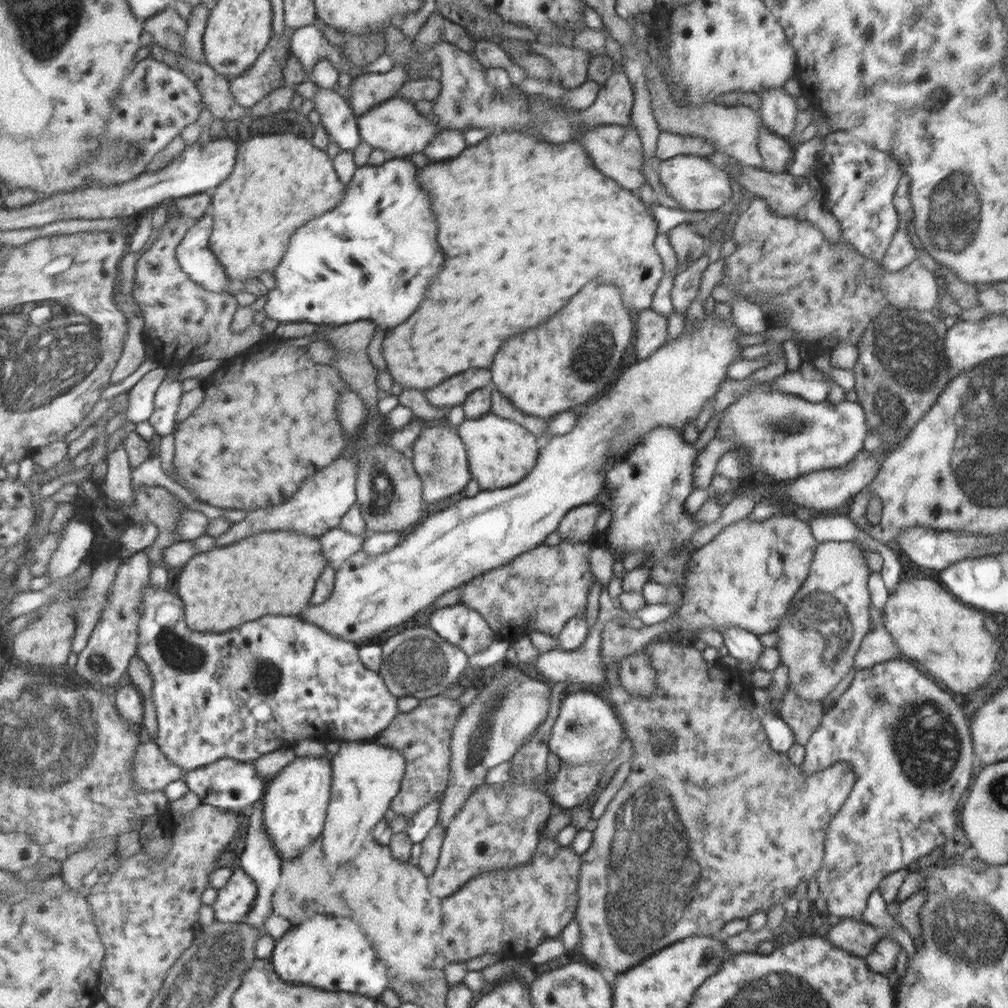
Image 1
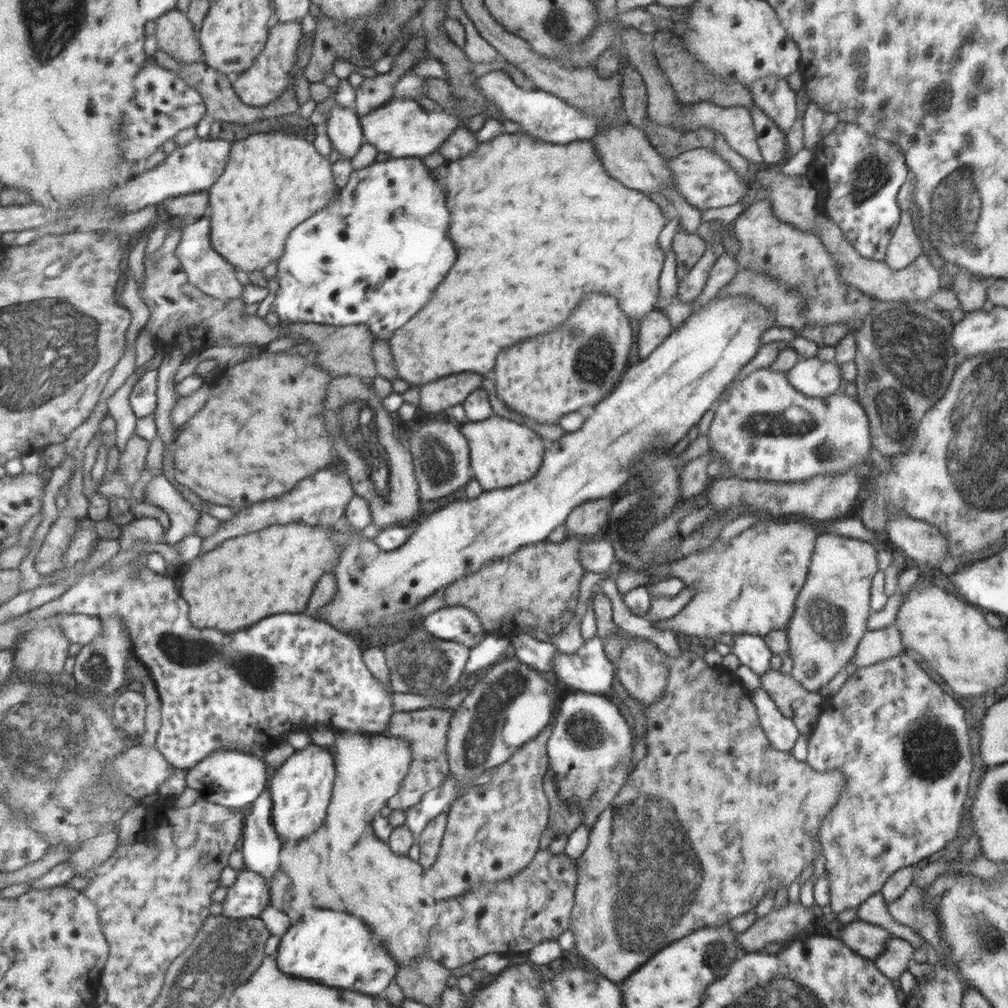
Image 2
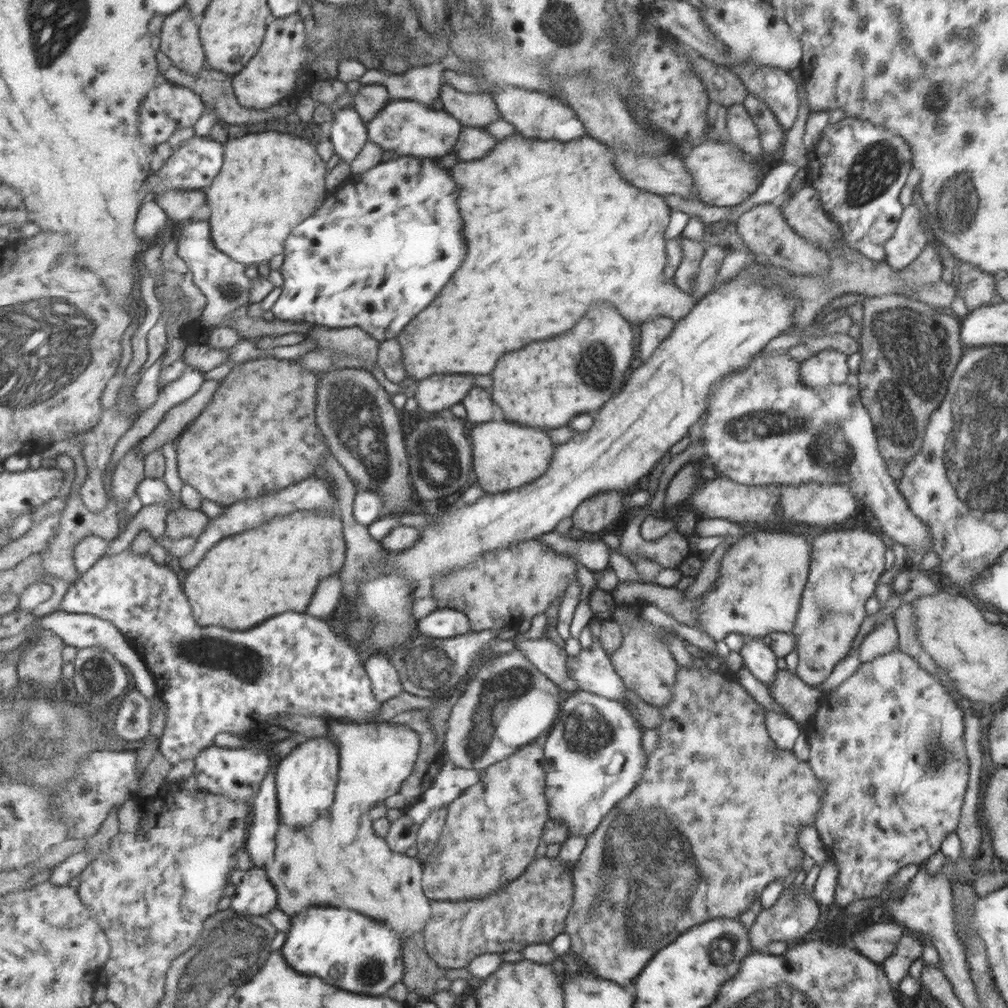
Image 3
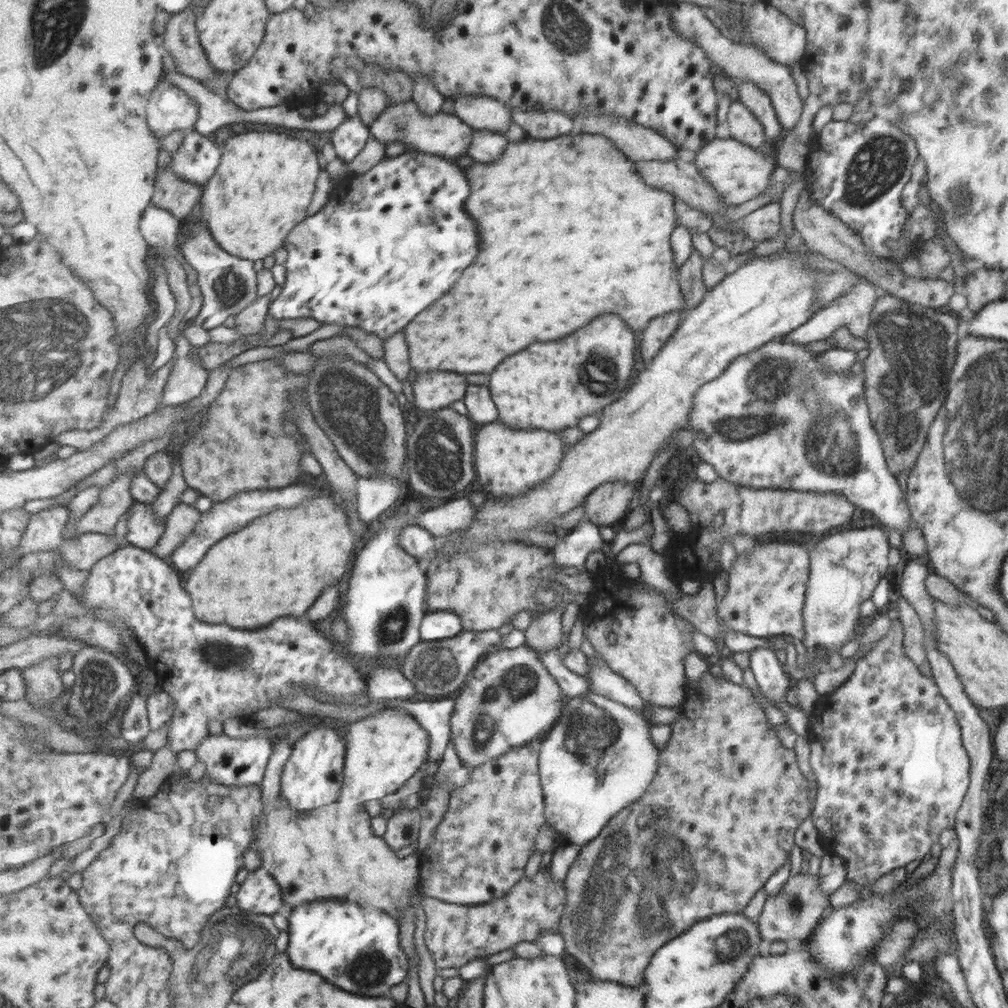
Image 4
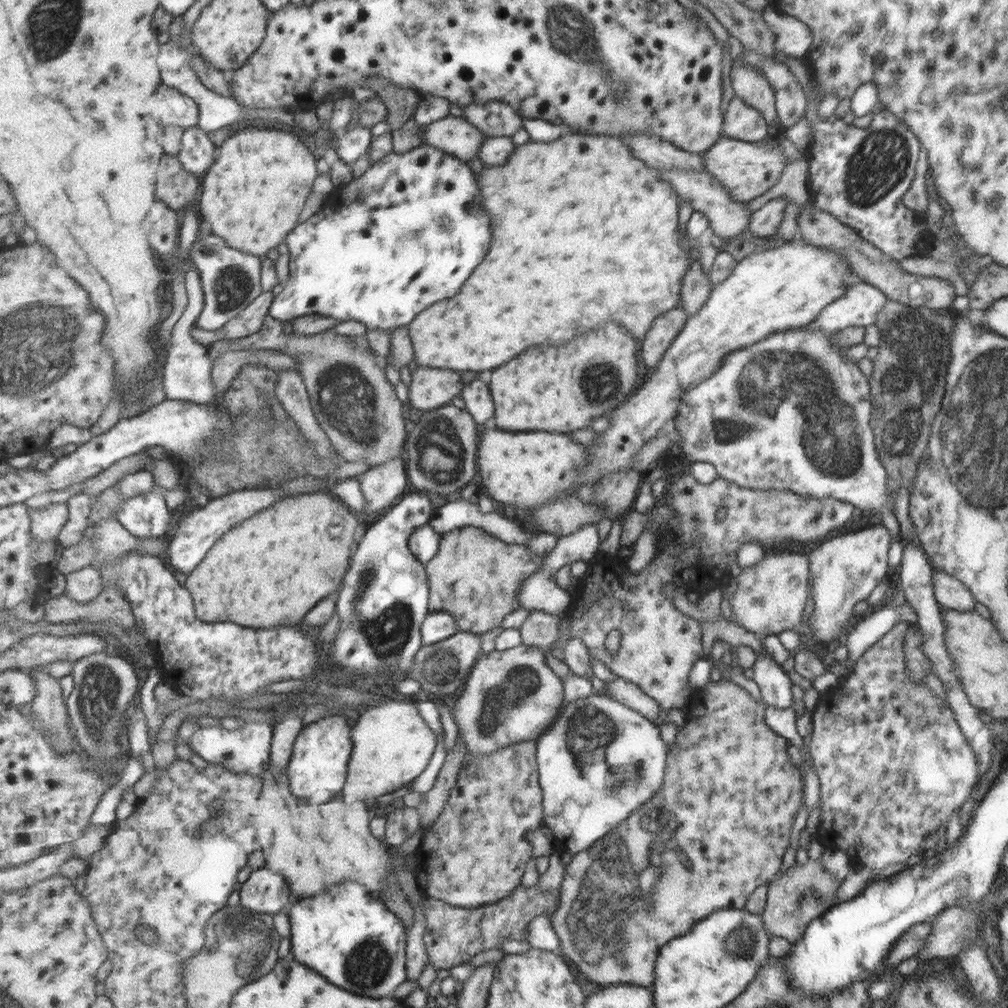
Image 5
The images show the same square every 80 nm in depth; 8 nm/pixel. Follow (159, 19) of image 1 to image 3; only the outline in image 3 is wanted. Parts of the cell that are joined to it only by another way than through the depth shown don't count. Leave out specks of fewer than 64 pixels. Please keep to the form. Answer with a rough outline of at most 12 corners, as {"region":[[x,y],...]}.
{"region":[[188,6],[163,20],[160,51],[179,69],[208,66]]}

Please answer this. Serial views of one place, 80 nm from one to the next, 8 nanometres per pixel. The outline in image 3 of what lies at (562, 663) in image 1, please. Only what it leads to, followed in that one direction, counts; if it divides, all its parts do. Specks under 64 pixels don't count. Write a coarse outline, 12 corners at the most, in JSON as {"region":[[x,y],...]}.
{"region":[[602,618],[587,622],[591,645],[568,657],[581,689],[625,702],[627,687],[598,641]]}

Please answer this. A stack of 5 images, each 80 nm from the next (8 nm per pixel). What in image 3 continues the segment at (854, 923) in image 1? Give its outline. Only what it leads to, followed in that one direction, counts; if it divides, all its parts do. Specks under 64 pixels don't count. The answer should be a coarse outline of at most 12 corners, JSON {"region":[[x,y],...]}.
{"region":[[874,923],[850,934],[855,950],[875,963],[910,934],[899,923]]}

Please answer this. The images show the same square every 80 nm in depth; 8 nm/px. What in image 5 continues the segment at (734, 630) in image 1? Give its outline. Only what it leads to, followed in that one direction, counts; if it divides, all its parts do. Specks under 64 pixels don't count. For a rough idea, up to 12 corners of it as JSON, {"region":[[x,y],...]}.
{"region":[[757,654],[751,667],[763,704],[787,708],[791,682],[770,656]]}

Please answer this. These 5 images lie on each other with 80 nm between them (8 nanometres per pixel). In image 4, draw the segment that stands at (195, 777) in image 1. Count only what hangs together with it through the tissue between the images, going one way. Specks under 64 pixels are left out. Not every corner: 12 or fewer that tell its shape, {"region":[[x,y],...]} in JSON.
{"region":[[210,734],[195,750],[205,778],[261,785],[275,741]]}

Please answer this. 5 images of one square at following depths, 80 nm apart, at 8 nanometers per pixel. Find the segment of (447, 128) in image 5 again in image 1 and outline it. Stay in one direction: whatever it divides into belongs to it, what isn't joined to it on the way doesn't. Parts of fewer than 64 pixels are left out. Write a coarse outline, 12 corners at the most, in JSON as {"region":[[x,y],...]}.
{"region":[[399,96],[359,116],[363,141],[393,157],[442,131]]}

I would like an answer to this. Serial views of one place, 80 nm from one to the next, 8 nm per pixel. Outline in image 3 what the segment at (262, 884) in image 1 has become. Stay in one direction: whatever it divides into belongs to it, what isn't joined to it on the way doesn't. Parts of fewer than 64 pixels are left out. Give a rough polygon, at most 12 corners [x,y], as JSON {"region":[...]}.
{"region":[[277,760],[254,799],[247,851],[255,867],[274,859],[279,826]]}

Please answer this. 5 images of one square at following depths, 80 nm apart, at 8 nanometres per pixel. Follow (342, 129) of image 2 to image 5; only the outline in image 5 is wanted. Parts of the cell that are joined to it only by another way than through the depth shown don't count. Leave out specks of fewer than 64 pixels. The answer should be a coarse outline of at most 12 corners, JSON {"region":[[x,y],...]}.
{"region":[[372,129],[338,133],[335,156],[353,166],[371,149]]}

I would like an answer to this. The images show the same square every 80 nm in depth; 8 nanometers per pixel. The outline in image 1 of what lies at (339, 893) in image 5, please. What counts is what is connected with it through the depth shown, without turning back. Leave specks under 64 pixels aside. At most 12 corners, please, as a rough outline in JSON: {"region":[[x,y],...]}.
{"region":[[315,914],[271,957],[293,986],[381,998],[385,964],[351,918]]}

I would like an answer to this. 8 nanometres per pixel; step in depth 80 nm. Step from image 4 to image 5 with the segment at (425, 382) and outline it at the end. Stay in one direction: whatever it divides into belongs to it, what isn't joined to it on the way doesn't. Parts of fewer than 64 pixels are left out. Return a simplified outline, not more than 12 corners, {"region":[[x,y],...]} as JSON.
{"region":[[418,365],[409,401],[415,411],[451,403],[464,386],[460,371]]}

